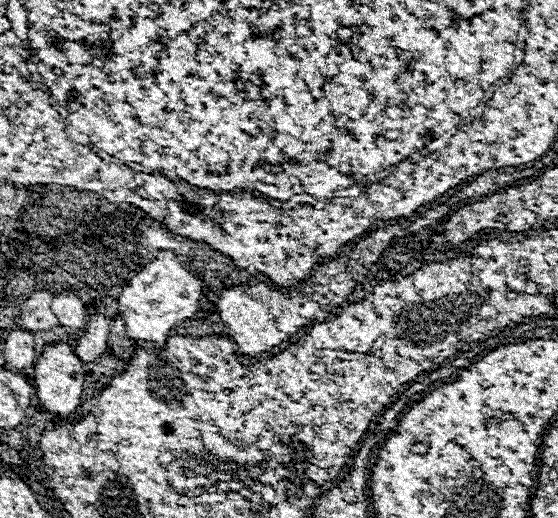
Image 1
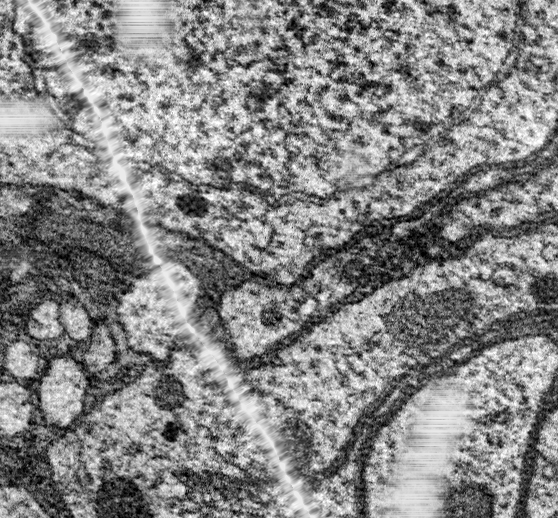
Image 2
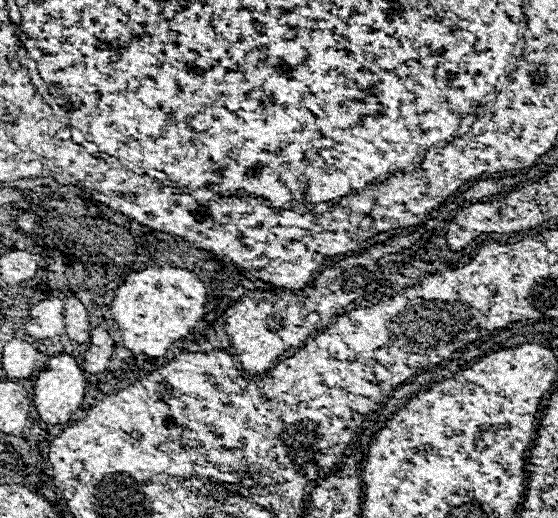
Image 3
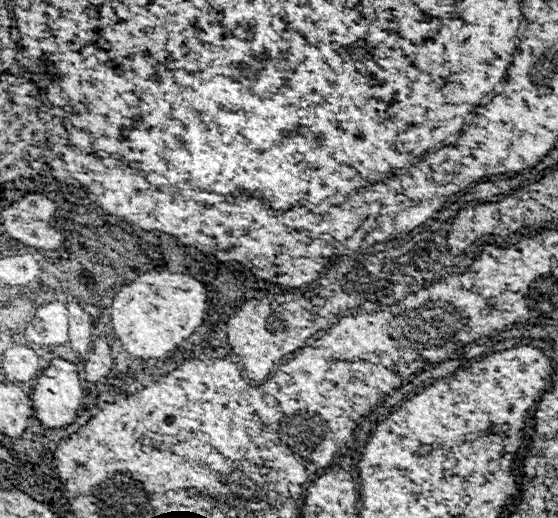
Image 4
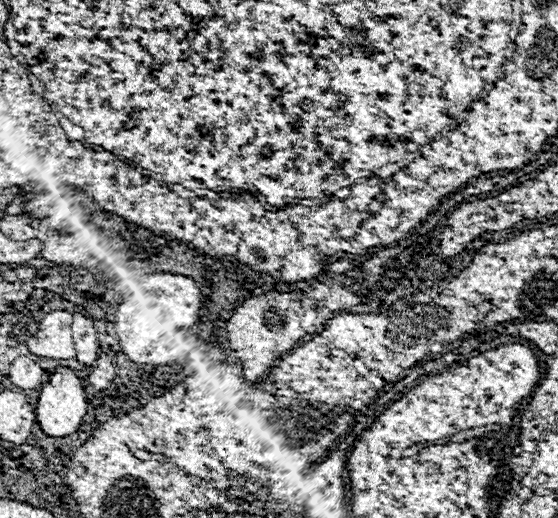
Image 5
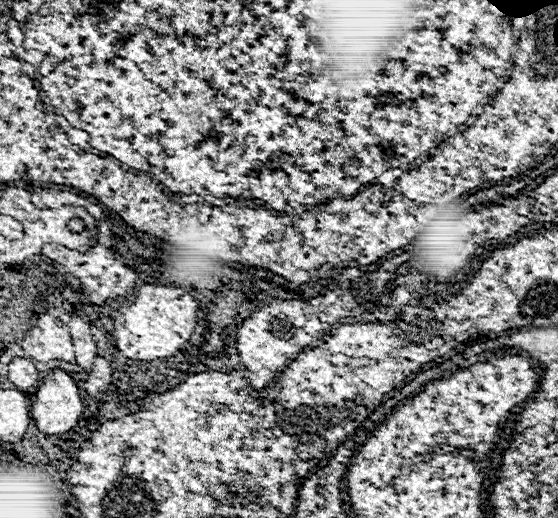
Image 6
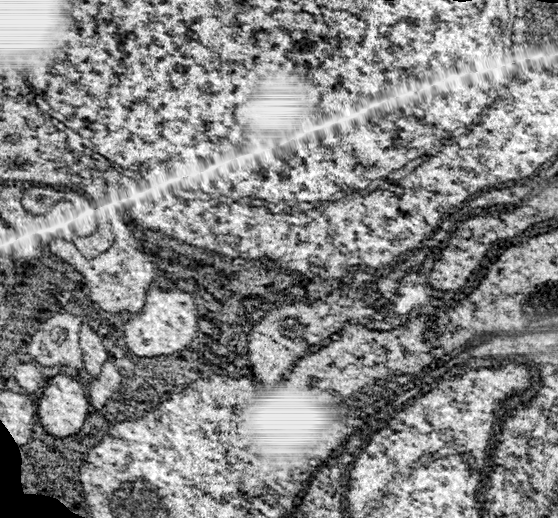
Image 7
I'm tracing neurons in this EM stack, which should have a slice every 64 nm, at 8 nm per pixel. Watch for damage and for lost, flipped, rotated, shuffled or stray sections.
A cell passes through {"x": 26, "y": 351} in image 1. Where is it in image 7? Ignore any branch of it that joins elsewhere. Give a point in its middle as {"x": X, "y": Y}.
{"x": 29, "y": 378}

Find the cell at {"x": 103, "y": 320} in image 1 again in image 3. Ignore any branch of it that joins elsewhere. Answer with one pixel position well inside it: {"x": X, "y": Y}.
{"x": 96, "y": 360}

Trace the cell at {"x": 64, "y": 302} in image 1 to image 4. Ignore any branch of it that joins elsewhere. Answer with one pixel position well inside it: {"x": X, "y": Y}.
{"x": 80, "y": 328}

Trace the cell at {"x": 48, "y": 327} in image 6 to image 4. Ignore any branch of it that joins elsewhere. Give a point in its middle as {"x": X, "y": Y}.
{"x": 50, "y": 328}

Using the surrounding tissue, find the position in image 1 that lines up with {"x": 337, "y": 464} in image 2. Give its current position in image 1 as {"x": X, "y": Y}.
{"x": 340, "y": 470}

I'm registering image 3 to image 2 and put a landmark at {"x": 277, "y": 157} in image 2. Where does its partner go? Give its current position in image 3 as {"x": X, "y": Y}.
{"x": 280, "y": 163}

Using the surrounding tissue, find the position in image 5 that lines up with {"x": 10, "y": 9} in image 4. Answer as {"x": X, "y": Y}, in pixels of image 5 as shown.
{"x": 6, "y": 4}

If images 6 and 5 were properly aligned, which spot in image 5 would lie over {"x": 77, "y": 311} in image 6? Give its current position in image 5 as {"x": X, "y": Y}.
{"x": 81, "y": 316}

